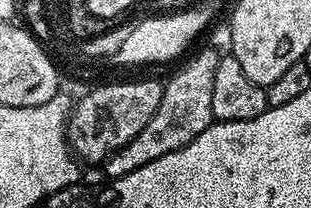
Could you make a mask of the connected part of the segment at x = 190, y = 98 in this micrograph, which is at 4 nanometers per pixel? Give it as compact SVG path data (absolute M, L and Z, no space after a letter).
M207 48L204 52L197 53L192 60L184 59L182 61L184 64L171 77L166 77L161 106L157 106L157 114L153 114L153 118L149 118L145 130L141 130L141 134L137 134L137 138L133 138L133 142L129 142L124 148L120 148L118 152L111 153L102 165L101 171L104 172L104 177L107 180L116 180L125 174L133 174L133 170L141 170L141 166L145 166L173 150L184 148L189 142L193 142L193 138L200 136L213 123L215 120L213 114L213 74L217 74L219 58L220 53L218 51L214 52L213 49Z

